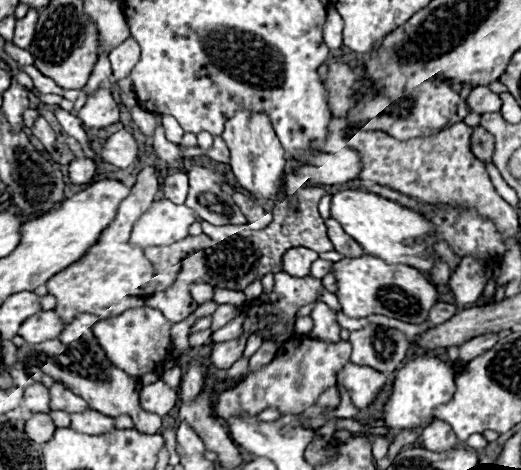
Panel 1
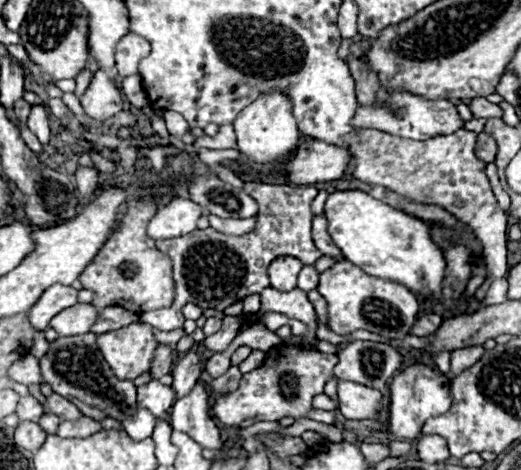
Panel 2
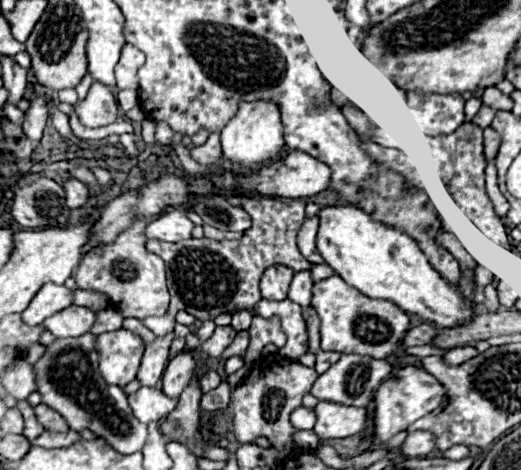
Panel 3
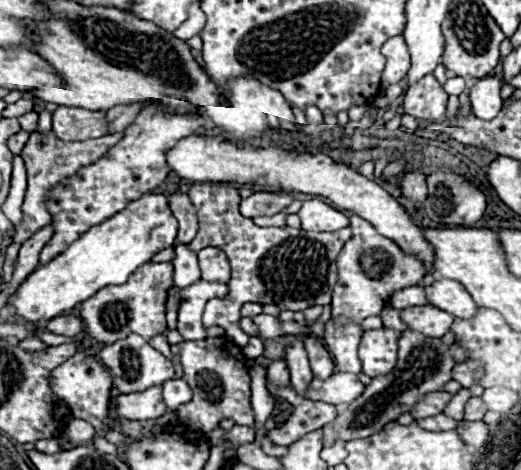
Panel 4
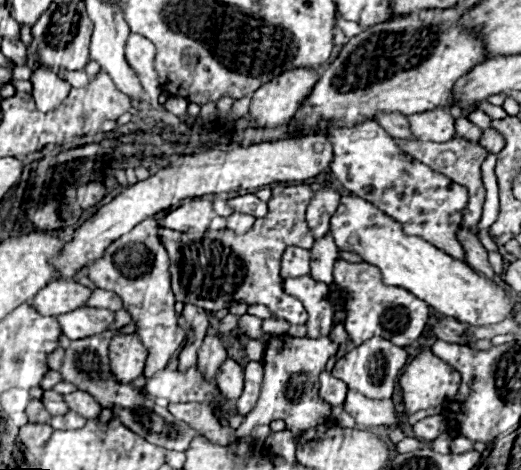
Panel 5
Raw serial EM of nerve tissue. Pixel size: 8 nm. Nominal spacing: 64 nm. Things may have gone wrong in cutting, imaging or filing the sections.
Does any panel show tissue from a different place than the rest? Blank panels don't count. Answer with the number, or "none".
none

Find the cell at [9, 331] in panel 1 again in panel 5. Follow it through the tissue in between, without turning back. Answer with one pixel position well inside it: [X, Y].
[60, 297]

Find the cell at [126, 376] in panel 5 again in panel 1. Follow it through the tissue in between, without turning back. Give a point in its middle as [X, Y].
[139, 342]

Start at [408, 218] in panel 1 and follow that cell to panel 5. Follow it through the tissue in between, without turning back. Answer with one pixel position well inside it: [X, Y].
[449, 285]

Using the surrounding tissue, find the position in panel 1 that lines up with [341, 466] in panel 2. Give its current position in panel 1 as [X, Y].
[350, 458]

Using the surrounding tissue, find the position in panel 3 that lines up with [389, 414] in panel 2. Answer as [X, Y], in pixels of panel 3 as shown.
[366, 426]

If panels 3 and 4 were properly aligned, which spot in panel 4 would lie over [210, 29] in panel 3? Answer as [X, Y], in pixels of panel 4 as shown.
[312, 19]

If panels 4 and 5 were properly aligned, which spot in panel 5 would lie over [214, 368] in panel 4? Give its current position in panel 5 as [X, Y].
[292, 369]

